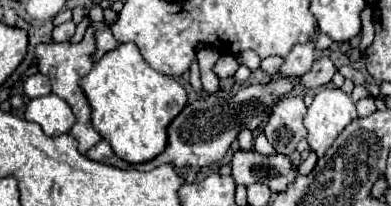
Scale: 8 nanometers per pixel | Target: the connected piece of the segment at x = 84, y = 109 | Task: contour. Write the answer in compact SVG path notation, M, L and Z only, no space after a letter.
M92 24L88 26L84 38L76 44L72 42L62 42L62 44L56 44L56 42L48 42L48 44L38 44L36 50L34 50L34 60L36 60L36 66L38 66L38 72L40 74L46 74L52 82L52 92L58 94L62 100L66 100L76 116L76 122L74 126L70 128L70 136L74 136L78 140L78 146L80 146L80 154L86 154L94 144L98 144L102 140L102 136L90 126L90 118L92 118L92 112L90 112L90 104L88 104L88 98L86 94L82 92L80 88L80 80L82 76L86 76L92 66L94 66L94 58L92 54L96 52L96 36L94 36L94 28Z

